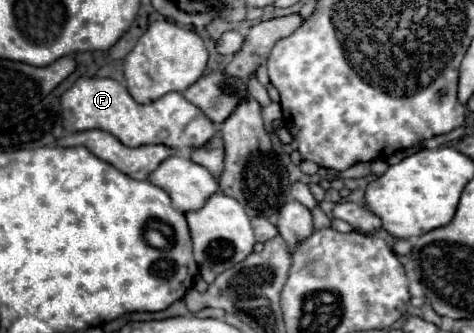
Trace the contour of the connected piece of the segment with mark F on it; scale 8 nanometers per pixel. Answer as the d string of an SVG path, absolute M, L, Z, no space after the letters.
M78 78L70 90L62 94L62 116L64 116L64 128L68 132L80 132L80 130L106 130L114 134L124 146L136 148L136 146L146 146L146 144L164 144L172 150L184 150L184 148L198 148L206 146L210 138L216 134L216 124L198 110L192 102L188 102L180 92L168 92L162 98L158 98L152 104L138 104L134 98L128 94L126 86L112 80L112 78Z

